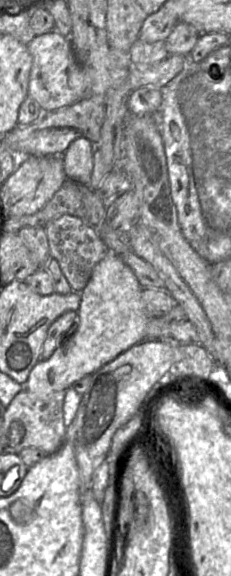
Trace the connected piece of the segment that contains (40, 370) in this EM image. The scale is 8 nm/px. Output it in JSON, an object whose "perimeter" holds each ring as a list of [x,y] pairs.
{"perimeter":[[[109,252],[93,268],[87,285],[80,293],[81,302],[75,329],[50,358],[40,360],[33,367],[24,388],[37,397],[67,390],[84,376],[92,375],[121,353],[145,340],[199,343],[196,328],[188,319],[169,325],[160,317],[147,316],[142,299],[143,289],[133,270],[122,258]]]}

